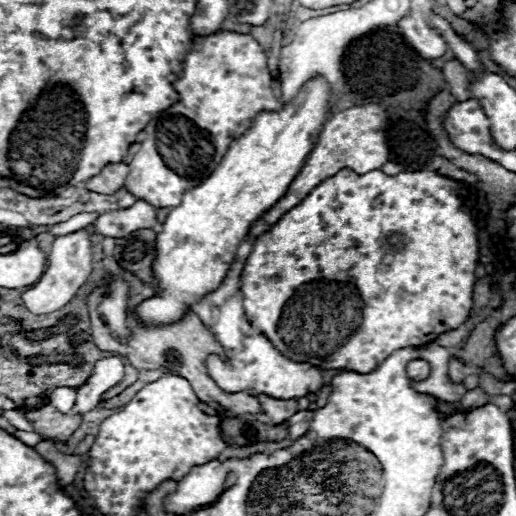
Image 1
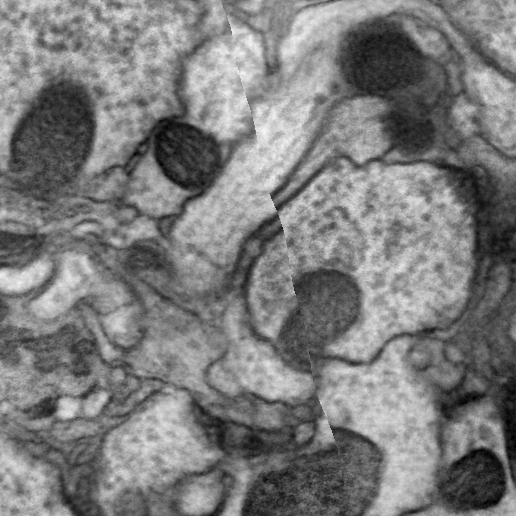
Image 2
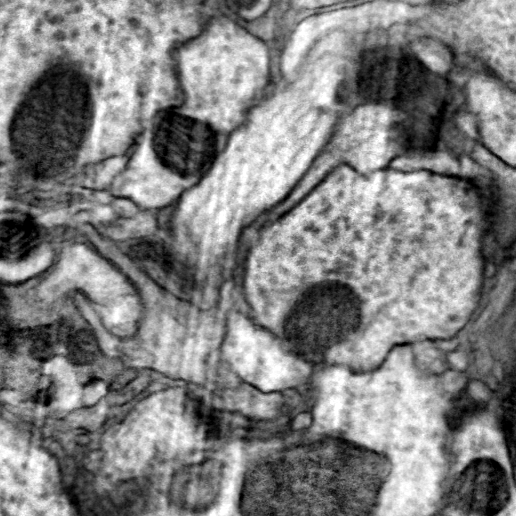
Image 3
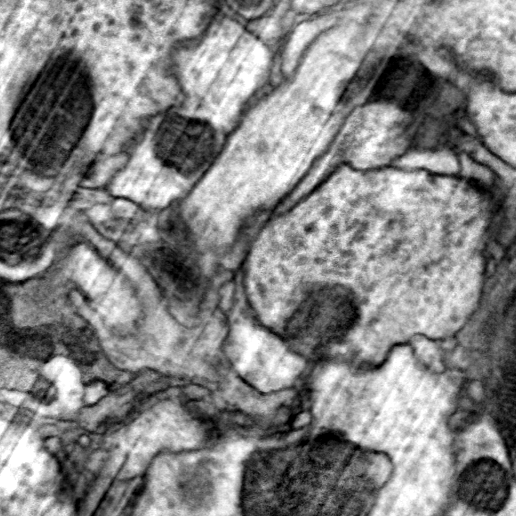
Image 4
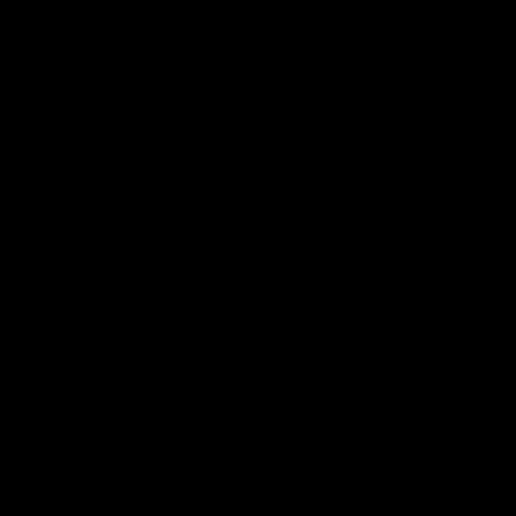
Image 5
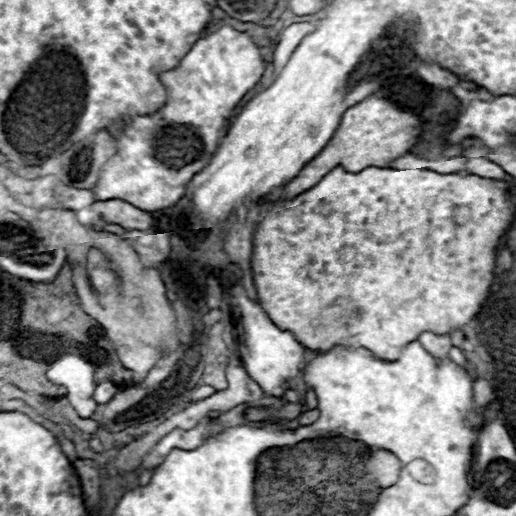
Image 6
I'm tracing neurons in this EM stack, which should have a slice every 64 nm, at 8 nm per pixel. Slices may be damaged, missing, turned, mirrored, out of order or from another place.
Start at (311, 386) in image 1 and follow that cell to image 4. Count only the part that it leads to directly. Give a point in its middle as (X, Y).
(260, 357)

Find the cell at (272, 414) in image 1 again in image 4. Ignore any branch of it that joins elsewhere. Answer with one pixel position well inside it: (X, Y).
(245, 399)

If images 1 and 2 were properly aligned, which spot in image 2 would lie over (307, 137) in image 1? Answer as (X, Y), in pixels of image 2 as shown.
(304, 127)

